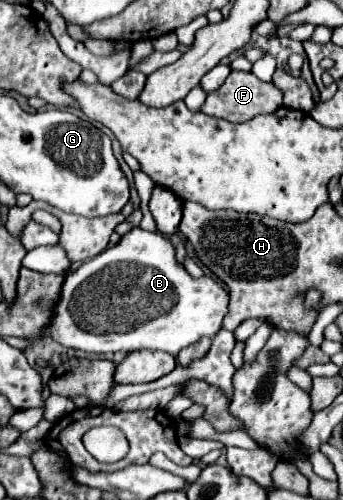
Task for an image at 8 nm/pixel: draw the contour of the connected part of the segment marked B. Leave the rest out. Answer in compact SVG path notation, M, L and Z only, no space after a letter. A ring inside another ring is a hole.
M133 228L123 234L121 240L95 256L91 262L83 262L75 270L65 274L59 302L53 310L51 322L45 326L43 336L49 336L63 348L83 350L91 354L113 354L113 352L137 352L137 350L159 350L177 356L181 348L197 342L201 336L213 338L221 330L223 316L227 314L229 294L213 278L191 278L187 270L175 260L175 248L169 240Z

